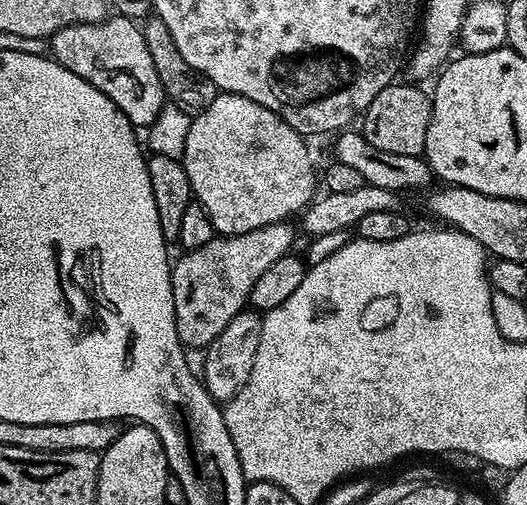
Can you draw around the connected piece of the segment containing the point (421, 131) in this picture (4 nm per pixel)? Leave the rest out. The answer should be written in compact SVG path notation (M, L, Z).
M400 83L387 84L378 94L378 98L370 102L370 106L362 114L362 131L366 142L370 142L370 146L378 146L378 150L387 150L389 154L423 156L426 130L430 130L432 117L432 97L415 83Z

